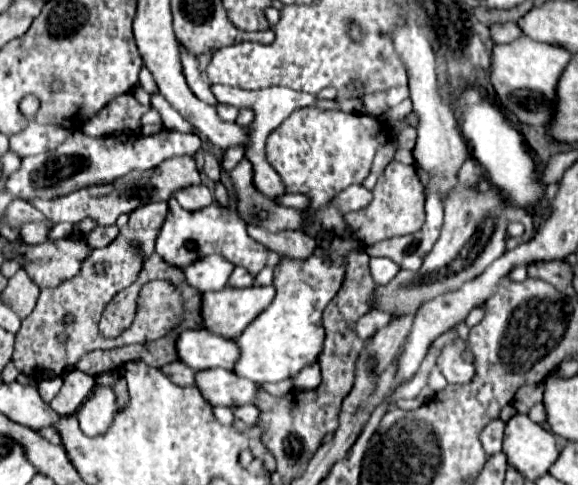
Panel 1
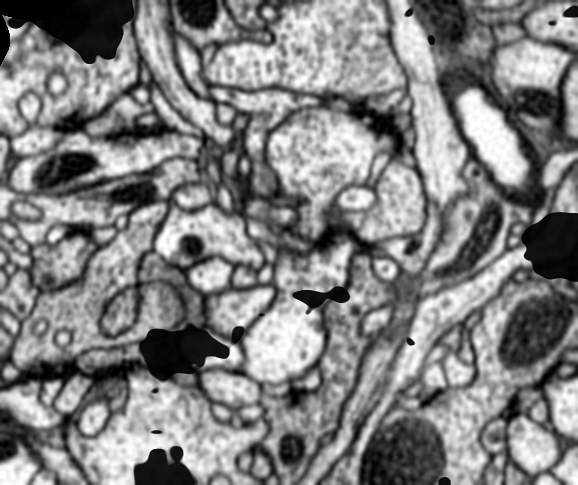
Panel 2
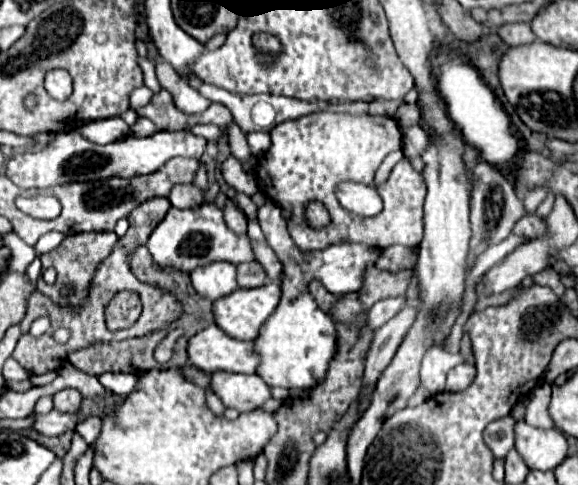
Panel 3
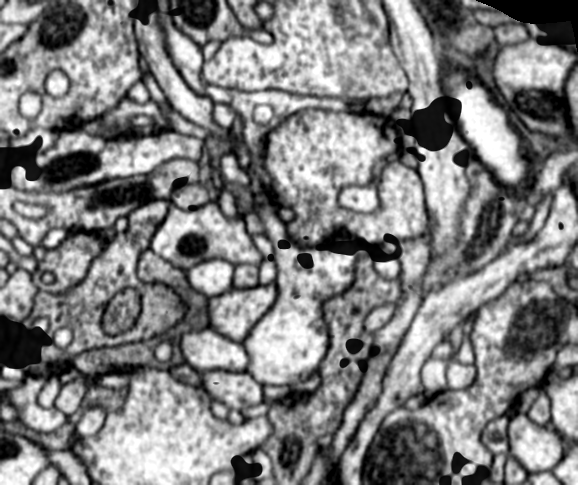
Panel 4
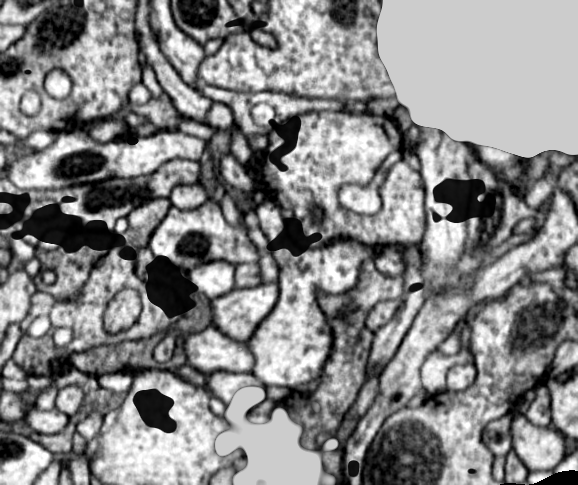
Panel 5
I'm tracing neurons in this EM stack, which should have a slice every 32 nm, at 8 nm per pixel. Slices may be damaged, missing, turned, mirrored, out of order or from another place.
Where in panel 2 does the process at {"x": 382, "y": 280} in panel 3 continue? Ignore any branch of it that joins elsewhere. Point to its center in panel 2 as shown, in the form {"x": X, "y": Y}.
{"x": 297, "y": 423}

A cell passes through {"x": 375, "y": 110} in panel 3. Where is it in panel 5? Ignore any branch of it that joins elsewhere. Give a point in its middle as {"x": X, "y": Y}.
{"x": 385, "y": 107}

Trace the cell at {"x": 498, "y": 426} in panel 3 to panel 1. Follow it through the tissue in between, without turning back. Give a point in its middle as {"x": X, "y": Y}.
{"x": 492, "y": 439}

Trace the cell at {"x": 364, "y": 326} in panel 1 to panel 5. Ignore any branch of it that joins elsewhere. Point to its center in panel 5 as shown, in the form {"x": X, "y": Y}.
{"x": 381, "y": 315}

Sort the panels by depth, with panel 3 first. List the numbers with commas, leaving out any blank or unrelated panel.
3, 5, 4, 2, 1

